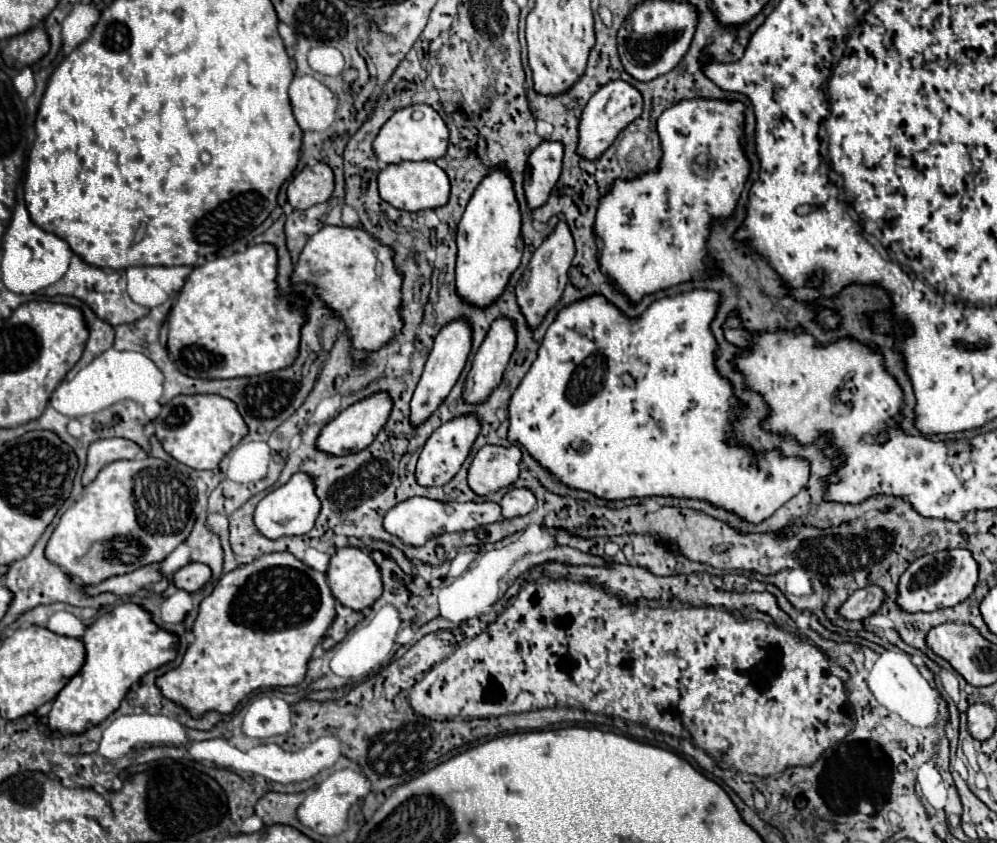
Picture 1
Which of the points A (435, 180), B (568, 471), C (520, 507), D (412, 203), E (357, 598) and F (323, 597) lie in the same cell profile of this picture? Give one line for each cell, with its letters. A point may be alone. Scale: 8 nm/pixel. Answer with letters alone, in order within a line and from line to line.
A D
B
C
E
F

